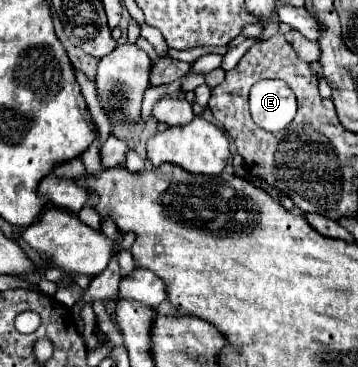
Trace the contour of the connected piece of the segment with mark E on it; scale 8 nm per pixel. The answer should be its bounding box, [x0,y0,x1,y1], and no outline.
[250,80,296,132]

